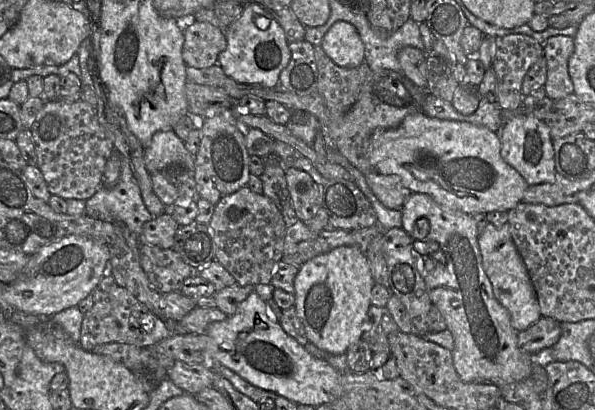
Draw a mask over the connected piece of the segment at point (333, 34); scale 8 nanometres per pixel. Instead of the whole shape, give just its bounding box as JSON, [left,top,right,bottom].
[321,21,365,68]

